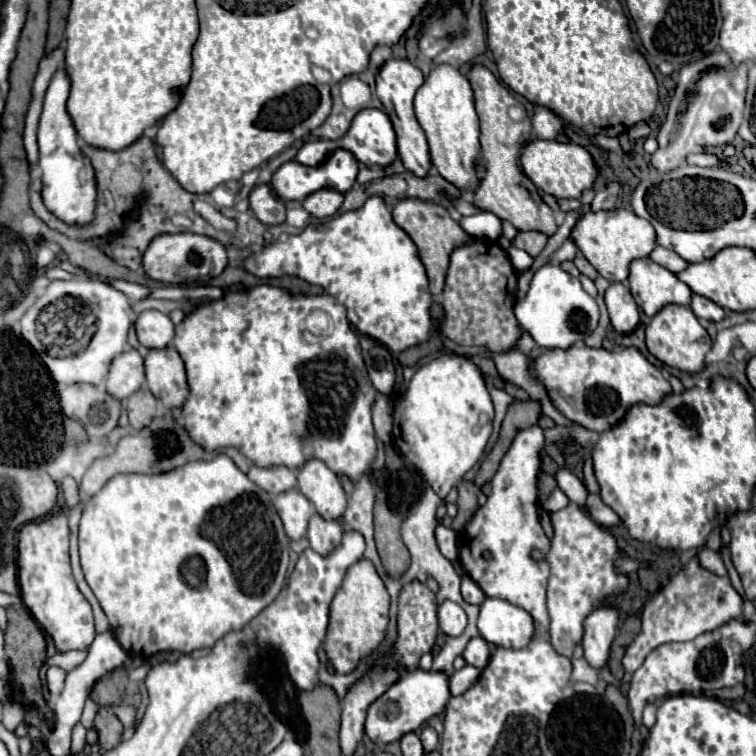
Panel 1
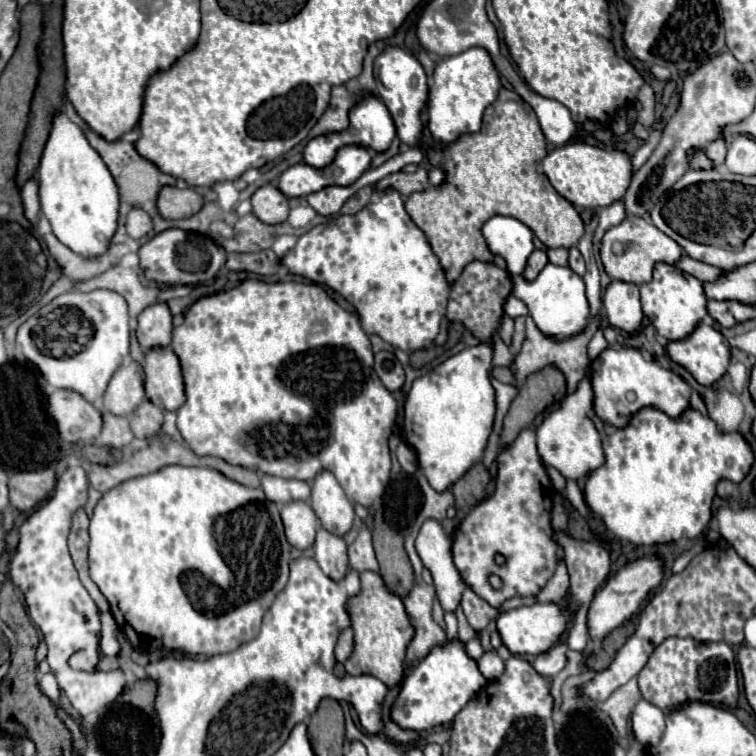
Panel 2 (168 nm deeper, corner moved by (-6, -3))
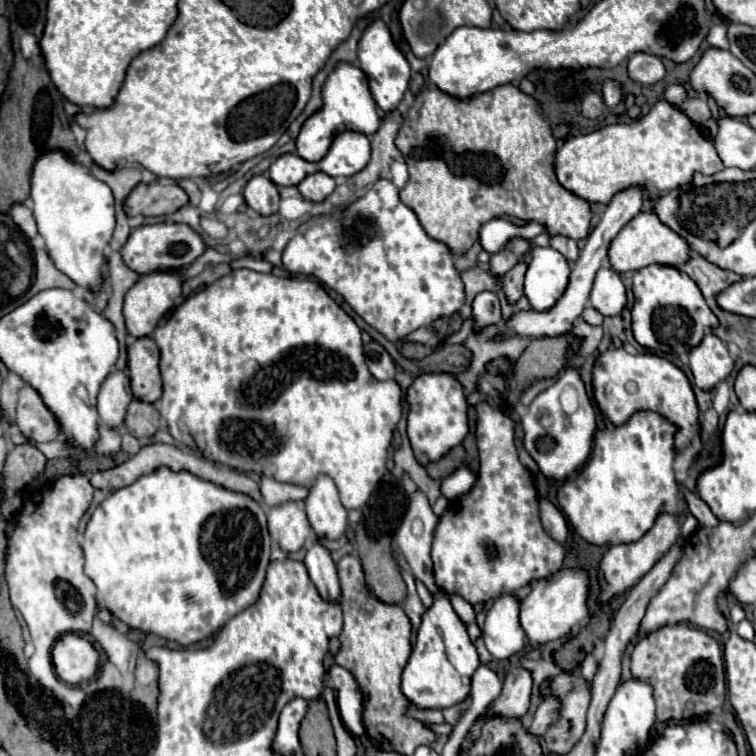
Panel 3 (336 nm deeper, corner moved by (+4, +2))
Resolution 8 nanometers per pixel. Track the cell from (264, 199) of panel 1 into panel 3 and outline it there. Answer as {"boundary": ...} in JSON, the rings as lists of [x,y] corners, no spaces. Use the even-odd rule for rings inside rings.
{"boundary":[[[253,176],[243,190],[245,202],[249,208],[257,210],[263,216],[275,214],[279,210],[279,188],[267,176]]]}

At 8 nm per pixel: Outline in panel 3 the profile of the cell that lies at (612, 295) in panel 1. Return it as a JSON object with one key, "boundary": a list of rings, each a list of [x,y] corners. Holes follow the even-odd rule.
{"boundary":[[[609,266],[599,268],[591,288],[589,304],[597,308],[603,316],[617,316],[625,308],[627,304],[625,286],[621,276],[613,268]]]}

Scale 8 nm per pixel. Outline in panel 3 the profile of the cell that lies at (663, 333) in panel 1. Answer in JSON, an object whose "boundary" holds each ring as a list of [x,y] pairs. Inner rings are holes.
{"boundary":[[[707,332],[703,342],[695,346],[689,354],[689,366],[695,376],[695,384],[701,390],[713,390],[721,380],[725,380],[735,366],[727,346]]]}

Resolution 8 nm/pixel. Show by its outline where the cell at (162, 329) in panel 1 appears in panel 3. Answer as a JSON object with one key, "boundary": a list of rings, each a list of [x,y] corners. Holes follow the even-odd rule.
{"boundary":[[[155,270],[145,276],[141,276],[133,288],[125,294],[125,306],[123,306],[123,316],[127,322],[127,330],[135,336],[149,336],[157,322],[167,314],[169,308],[173,308],[175,300],[181,296],[181,272],[179,270]]]}

